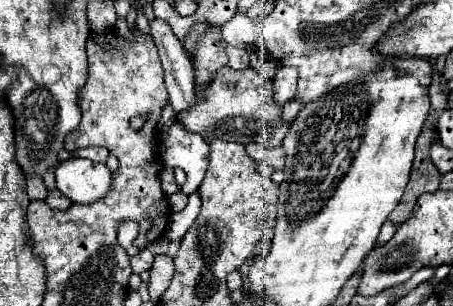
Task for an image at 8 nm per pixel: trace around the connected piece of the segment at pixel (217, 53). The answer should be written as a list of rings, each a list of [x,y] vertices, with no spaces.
[[[208,27],[206,35],[198,41],[198,49],[194,51],[192,57],[194,57],[196,79],[200,79],[200,85],[206,85],[212,73],[228,63],[226,53],[222,49],[220,27]]]

